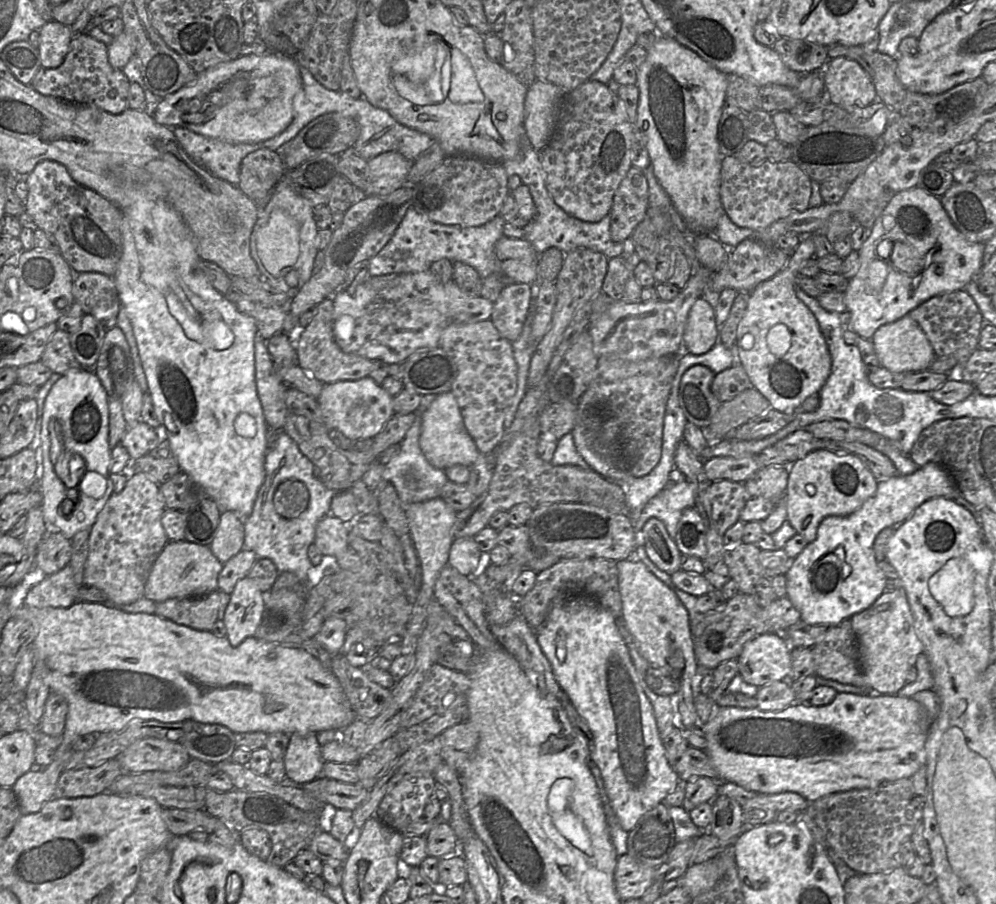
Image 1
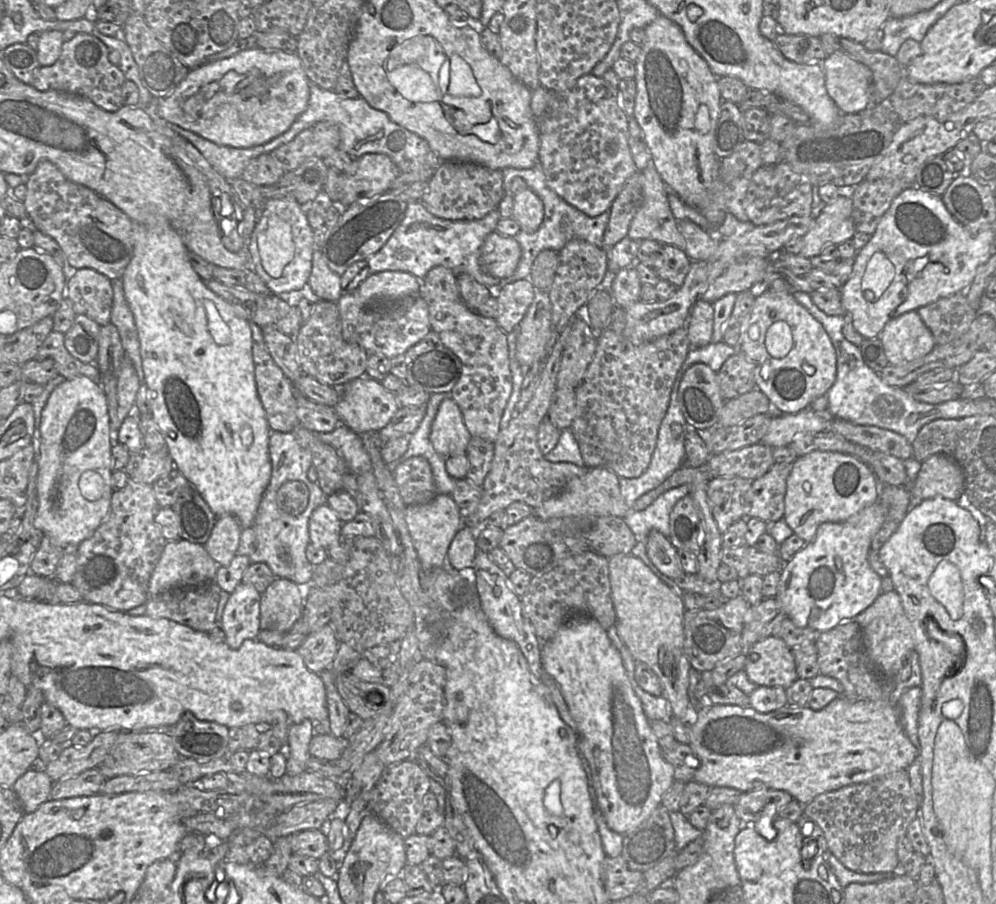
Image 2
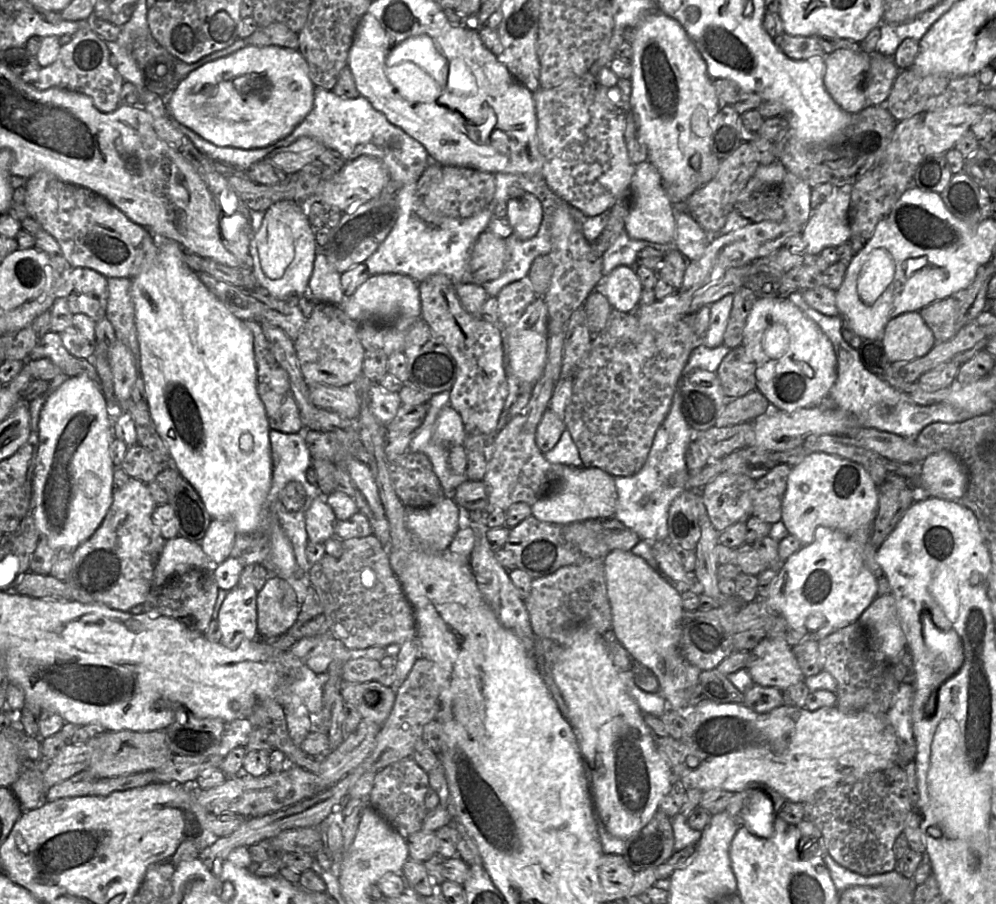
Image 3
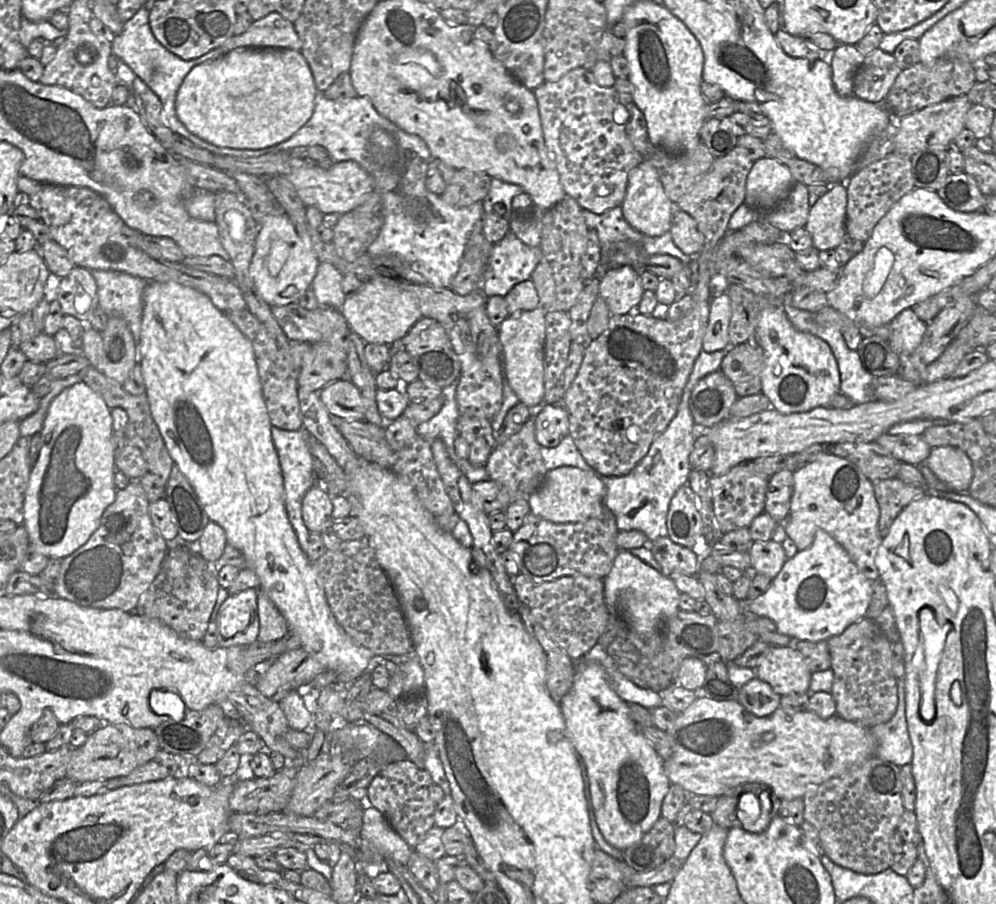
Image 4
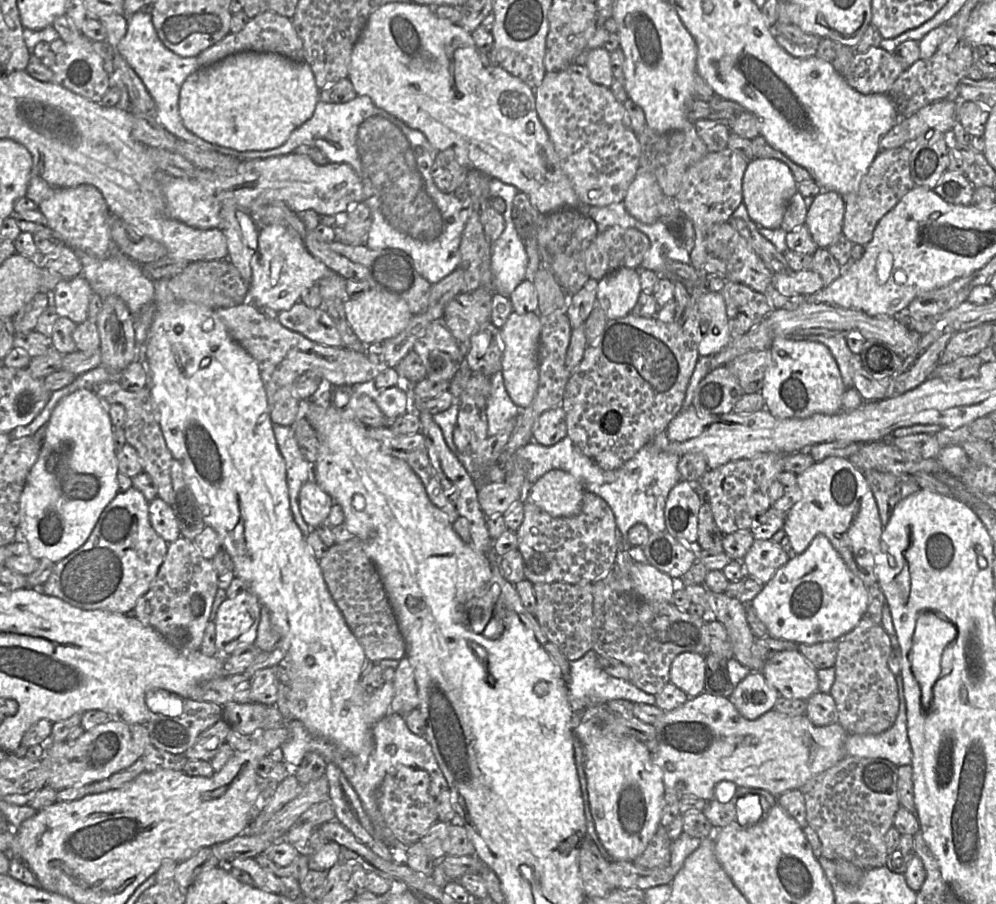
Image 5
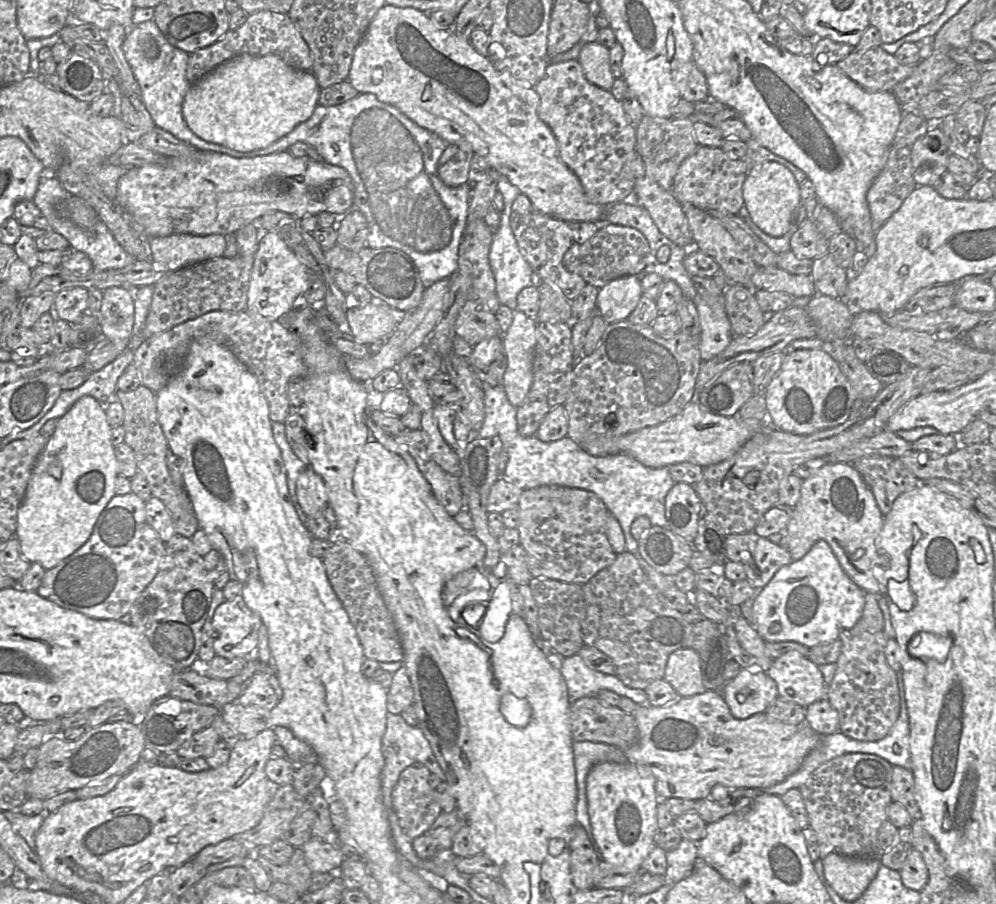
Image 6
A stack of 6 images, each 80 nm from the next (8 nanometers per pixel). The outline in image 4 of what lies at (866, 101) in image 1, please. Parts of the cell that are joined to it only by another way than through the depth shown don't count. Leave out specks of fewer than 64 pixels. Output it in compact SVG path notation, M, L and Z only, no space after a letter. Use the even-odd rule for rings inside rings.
M838 43L834 49L831 60L832 82L841 96L848 97L853 94L853 77L864 60L855 45Z

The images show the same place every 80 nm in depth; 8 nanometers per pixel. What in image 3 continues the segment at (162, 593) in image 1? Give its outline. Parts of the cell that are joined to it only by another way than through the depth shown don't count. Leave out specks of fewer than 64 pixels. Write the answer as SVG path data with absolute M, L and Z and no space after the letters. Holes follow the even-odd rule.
M182 536L168 539L154 567L152 587L163 586L174 577L194 568L214 572L213 562L200 544Z

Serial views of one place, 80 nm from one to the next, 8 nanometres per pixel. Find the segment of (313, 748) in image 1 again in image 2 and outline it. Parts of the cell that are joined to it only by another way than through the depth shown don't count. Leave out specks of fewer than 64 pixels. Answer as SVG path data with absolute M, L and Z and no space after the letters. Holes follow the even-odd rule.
M309 719L289 725L285 747L287 775L295 776L306 771L306 763L311 756L309 743L315 727L316 723Z

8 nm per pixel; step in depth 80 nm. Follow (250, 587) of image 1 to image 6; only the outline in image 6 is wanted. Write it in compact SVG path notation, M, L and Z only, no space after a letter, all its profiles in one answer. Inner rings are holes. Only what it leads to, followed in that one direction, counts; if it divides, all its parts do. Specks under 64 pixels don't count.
M241 595L224 601L211 621L215 655L224 658L251 657L258 645L260 617L247 607Z

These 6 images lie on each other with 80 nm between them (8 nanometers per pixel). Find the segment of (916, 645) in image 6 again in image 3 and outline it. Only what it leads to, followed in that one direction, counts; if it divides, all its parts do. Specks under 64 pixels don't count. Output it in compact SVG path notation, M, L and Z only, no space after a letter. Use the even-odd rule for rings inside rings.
M923 610L920 615L923 639L934 660L945 660L950 674L957 671L963 662L962 642L955 630L940 630L933 622L931 612Z

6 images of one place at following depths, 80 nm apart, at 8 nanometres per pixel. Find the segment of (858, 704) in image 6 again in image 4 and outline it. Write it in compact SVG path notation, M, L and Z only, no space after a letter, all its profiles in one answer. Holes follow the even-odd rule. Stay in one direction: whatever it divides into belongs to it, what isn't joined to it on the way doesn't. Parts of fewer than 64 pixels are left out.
M869 617L851 624L839 635L827 640L831 655L831 667L834 673L831 695L836 703L836 714L847 721L856 722L867 728L888 722L897 709L897 678L893 673L892 643L882 632L875 620Z

